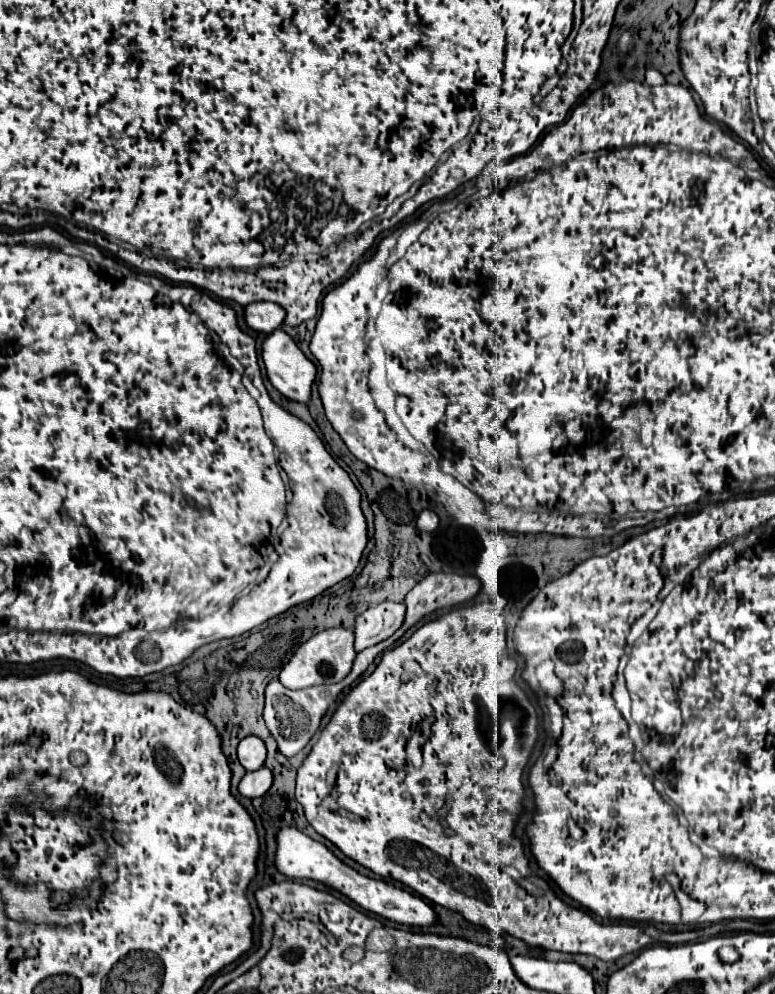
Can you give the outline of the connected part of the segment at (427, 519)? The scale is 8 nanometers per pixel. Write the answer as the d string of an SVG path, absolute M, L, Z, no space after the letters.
M421 511L419 519L417 519L417 527L421 531L429 531L431 533L431 531L437 529L437 525L439 525L439 517L437 517L435 511Z

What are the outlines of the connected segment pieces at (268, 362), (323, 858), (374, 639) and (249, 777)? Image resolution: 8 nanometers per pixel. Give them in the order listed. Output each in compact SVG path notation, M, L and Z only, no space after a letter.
M283 329L273 331L273 333L265 339L261 357L263 357L265 369L267 369L269 381L273 383L273 387L275 387L281 395L285 395L285 397L291 399L291 401L305 403L305 405L311 401L311 389L313 389L313 383L315 383L315 377L317 377L317 367L315 367L313 361L309 361L309 359L305 357L305 353L297 347L297 343L295 343Z
M283 827L279 831L275 865L287 877L293 877L293 879L305 877L305 879L323 881L325 885L329 885L329 887L341 891L343 895L347 895L361 909L377 913L377 915L381 915L389 921L403 923L403 925L415 925L415 927L427 927L427 925L433 925L435 919L437 919L435 911L421 897L417 897L411 891L405 891L401 887L395 887L391 883L385 883L383 879L373 879L373 877L367 877L367 875L361 875L361 873L353 871L351 867L341 863L323 843L307 837L305 833L301 833L295 827Z
M383 601L369 607L355 619L355 651L373 647L389 639L405 621L405 605Z
M261 767L257 771L245 773L245 777L239 783L239 793L243 797L255 799L255 797L265 795L271 785L273 785L273 773L267 767Z

